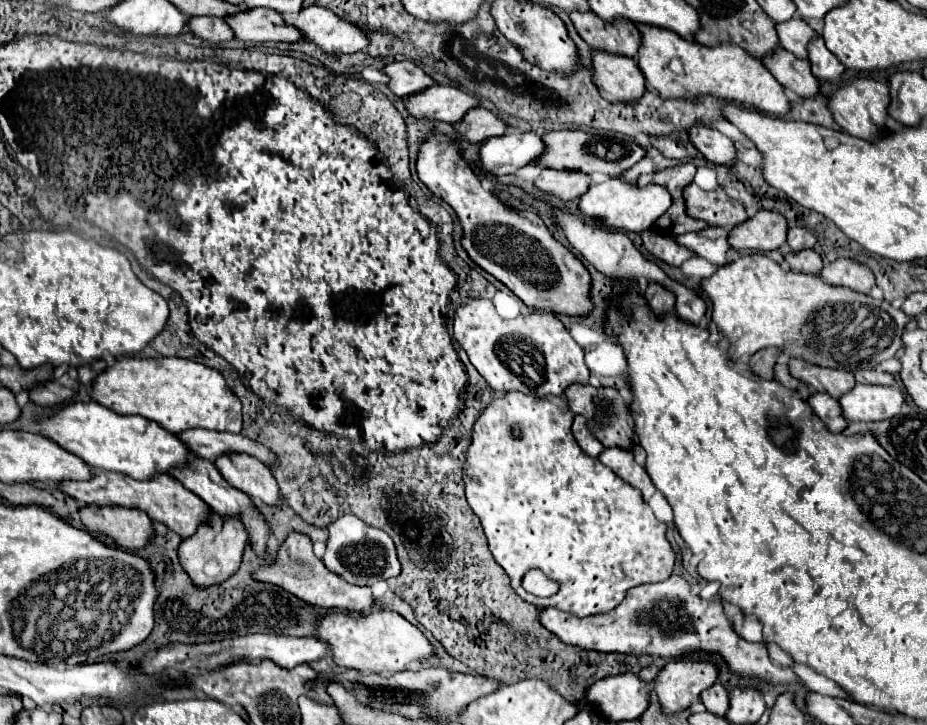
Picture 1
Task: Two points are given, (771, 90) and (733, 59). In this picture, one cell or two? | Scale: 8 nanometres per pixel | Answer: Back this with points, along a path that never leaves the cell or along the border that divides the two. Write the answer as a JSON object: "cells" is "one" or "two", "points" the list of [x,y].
{"cells":"one","points":[[758,79]]}

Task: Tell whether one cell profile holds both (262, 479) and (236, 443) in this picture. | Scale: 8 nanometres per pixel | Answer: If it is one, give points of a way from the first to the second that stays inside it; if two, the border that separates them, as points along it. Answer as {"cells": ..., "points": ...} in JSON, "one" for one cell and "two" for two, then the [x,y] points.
{"cells":"two","points":[[214,461],[216,461],[218,456],[223,456],[225,453],[241,452],[254,456],[254,458],[270,467]]}

